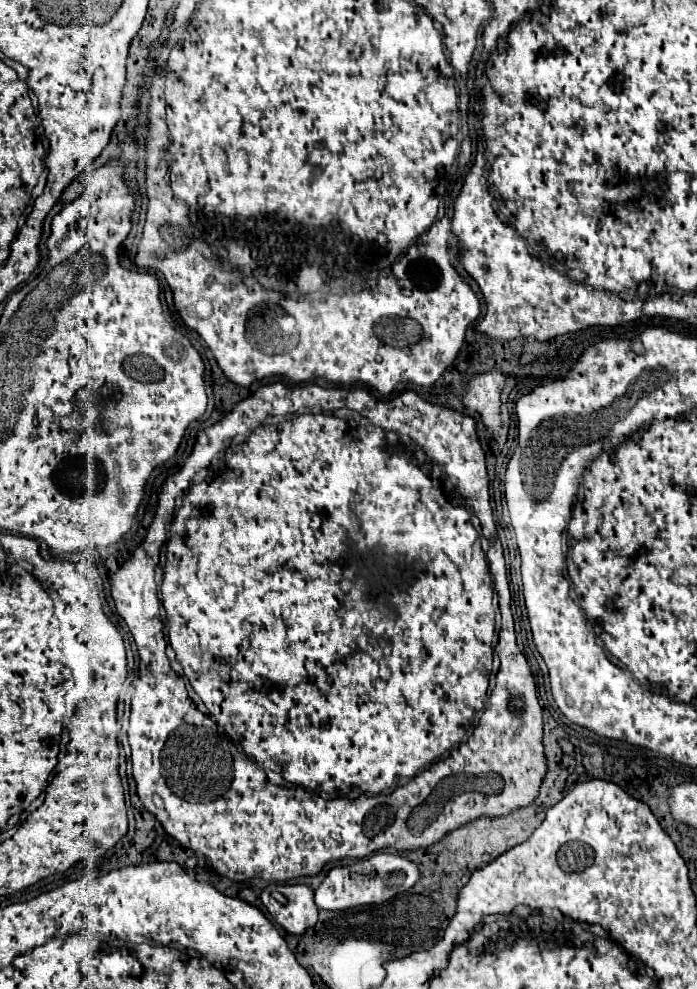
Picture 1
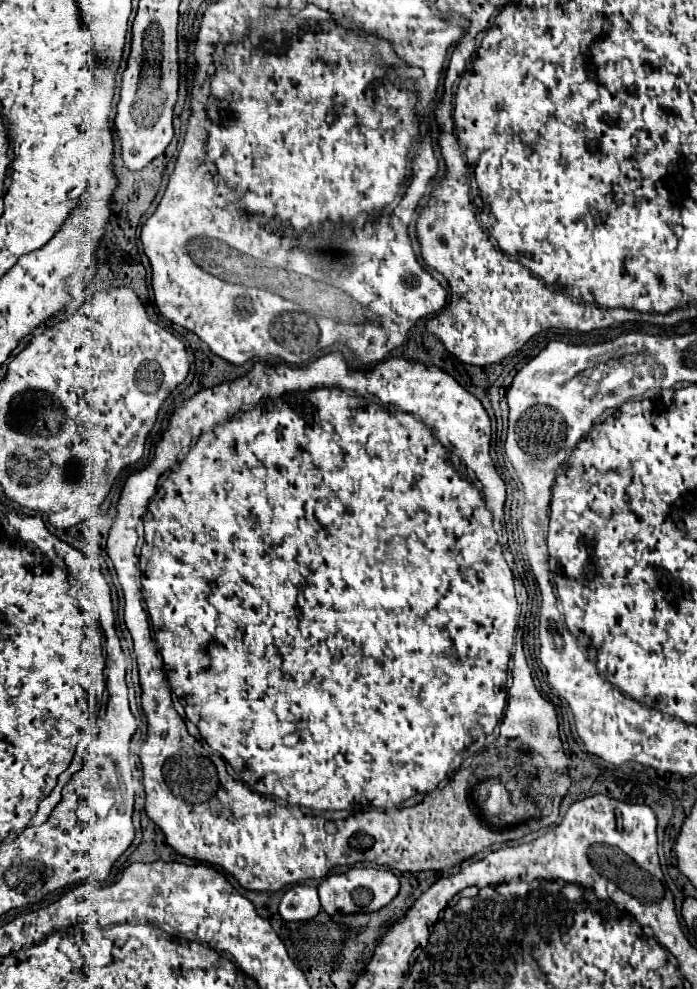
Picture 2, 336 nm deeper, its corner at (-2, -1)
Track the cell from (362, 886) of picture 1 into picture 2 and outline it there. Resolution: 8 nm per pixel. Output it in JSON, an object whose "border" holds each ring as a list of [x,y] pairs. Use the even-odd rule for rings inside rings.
{"border":[[[352,868],[344,874],[332,874],[322,880],[318,886],[318,896],[322,902],[322,910],[326,914],[358,914],[358,912],[376,912],[390,904],[398,894],[400,882],[390,870],[376,870],[376,868]]]}

